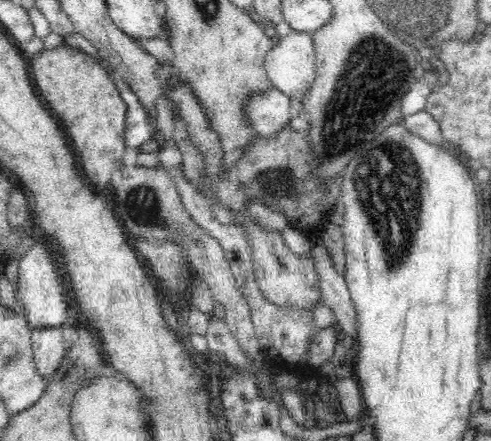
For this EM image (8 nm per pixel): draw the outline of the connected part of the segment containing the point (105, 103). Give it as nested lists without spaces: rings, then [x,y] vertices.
[[[66,45],[44,51],[31,60],[31,78],[42,99],[58,114],[71,144],[78,155],[78,165],[96,187],[109,187],[111,177],[120,169],[120,159],[127,148],[123,143],[127,106],[118,92],[117,83],[94,56],[70,49]]]

